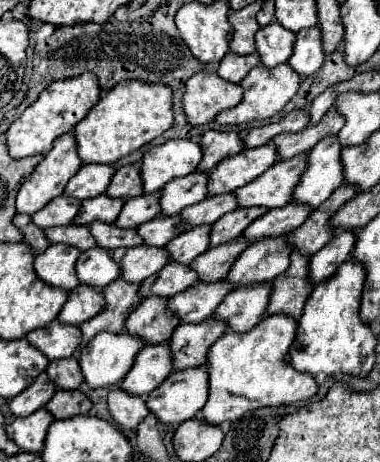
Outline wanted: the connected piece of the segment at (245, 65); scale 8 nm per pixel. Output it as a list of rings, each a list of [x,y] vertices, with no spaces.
[[[227,52],[223,56],[223,60],[219,62],[219,70],[217,74],[229,82],[241,82],[243,76],[261,62],[259,54],[249,54],[249,56],[239,56],[235,52]]]

